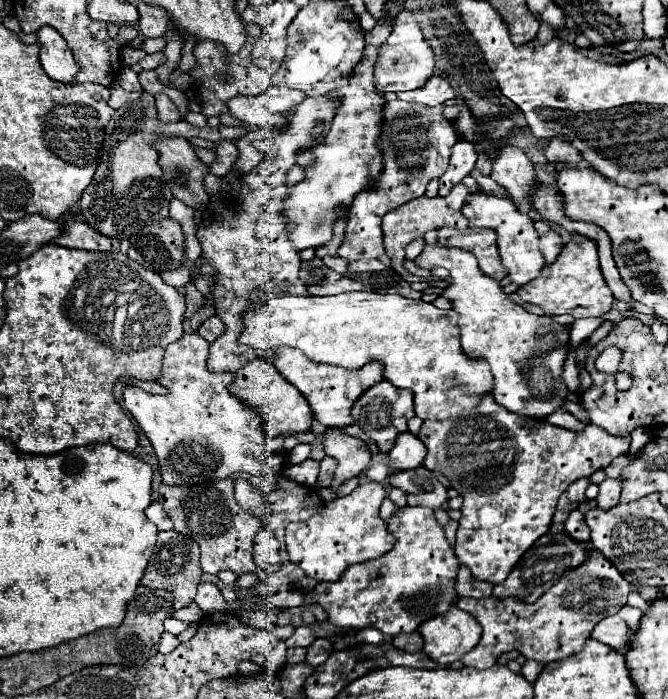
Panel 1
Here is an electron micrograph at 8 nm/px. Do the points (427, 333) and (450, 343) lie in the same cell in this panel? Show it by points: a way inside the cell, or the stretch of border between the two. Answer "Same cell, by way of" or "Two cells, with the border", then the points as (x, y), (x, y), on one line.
Same cell, by way of (441, 339)

